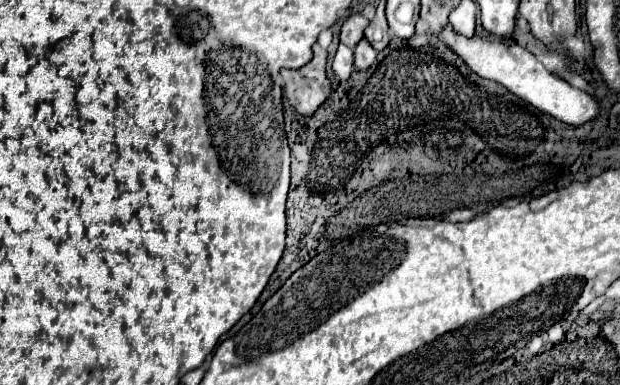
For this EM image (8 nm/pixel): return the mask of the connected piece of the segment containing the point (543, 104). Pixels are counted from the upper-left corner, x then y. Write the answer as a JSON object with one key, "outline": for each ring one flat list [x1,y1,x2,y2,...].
{"outline":[[447,25,441,33,441,39,481,77,485,79,493,79,501,85,505,85,509,91,513,91,517,97,525,99,527,103,531,103,533,107,553,115,555,119,569,123,569,125,583,125,591,119,595,119,601,113,601,105,597,103,595,97,591,97,589,93,575,89,573,85,569,85,565,79,561,79,559,75,553,75,551,71,547,71,543,67,543,63,529,53,527,49,519,47,519,45,505,45,501,41,489,41,489,39,481,39,481,37,461,37,455,35,451,31,451,25]]}

